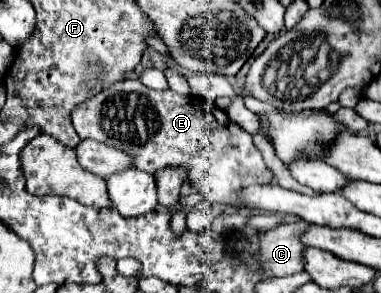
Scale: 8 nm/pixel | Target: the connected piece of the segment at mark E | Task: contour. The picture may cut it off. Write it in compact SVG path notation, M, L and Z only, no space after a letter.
M121 81L79 105L71 119L81 139L95 139L131 153L135 167L141 171L155 173L171 165L187 167L187 179L195 183L197 191L203 191L211 203L237 199L243 191L241 179L245 173L263 179L259 185L271 183L271 171L265 167L251 135L233 123L219 107L211 105L211 111L207 111L199 97L179 95L171 89L153 91L141 81Z

